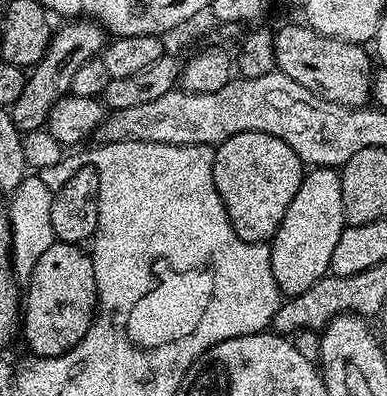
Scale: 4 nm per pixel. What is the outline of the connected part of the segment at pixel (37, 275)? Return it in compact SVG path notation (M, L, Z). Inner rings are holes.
M56 240L40 256L23 293L23 337L33 357L58 357L87 335L97 312L93 258L81 245Z

